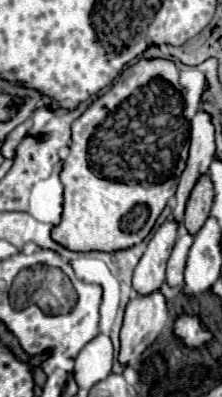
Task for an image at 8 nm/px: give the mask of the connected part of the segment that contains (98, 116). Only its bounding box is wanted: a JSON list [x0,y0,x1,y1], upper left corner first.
[51,58,189,252]

